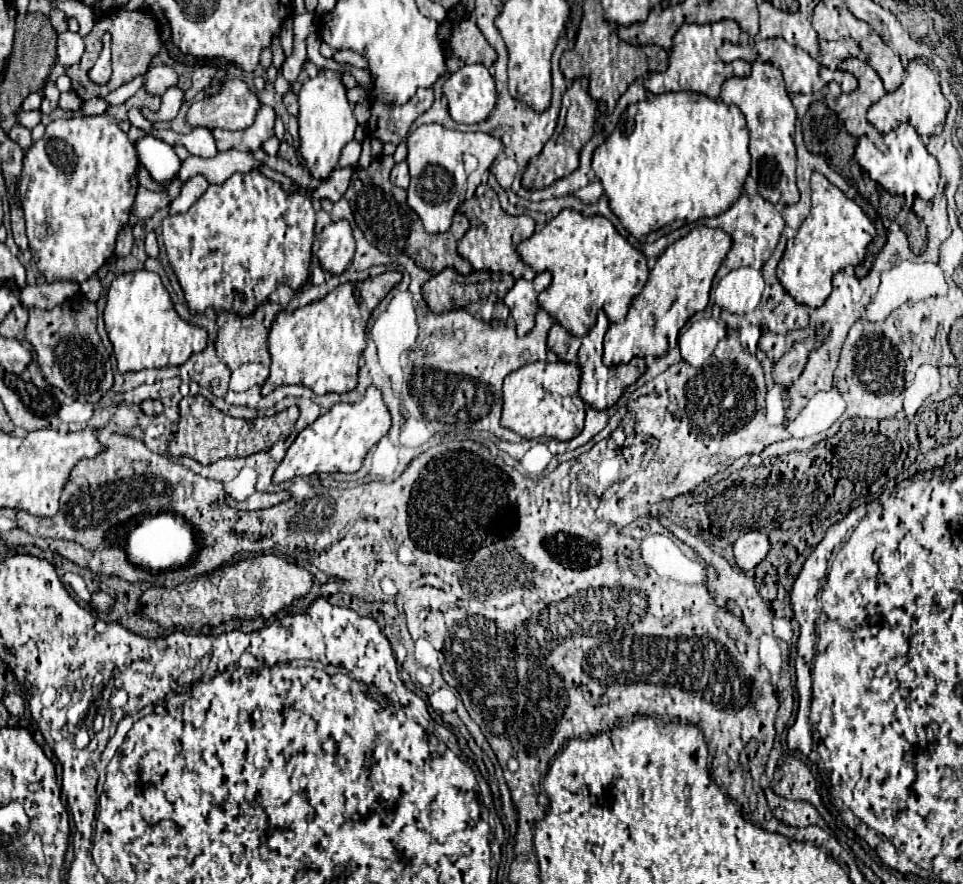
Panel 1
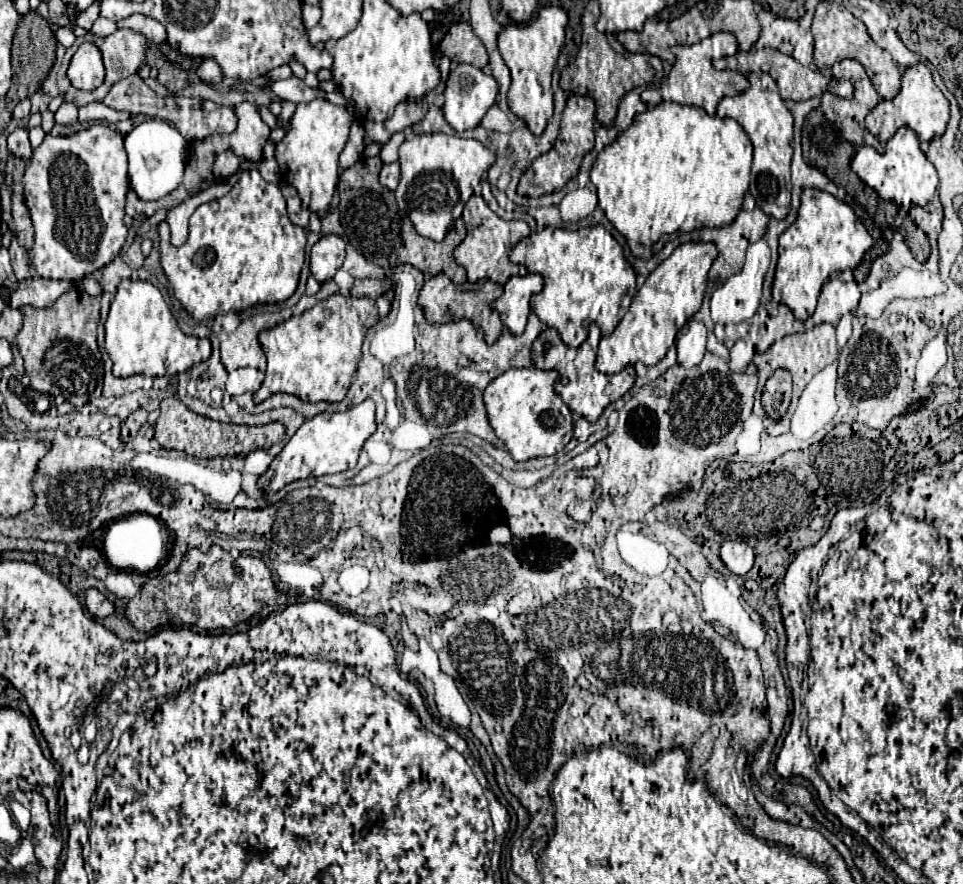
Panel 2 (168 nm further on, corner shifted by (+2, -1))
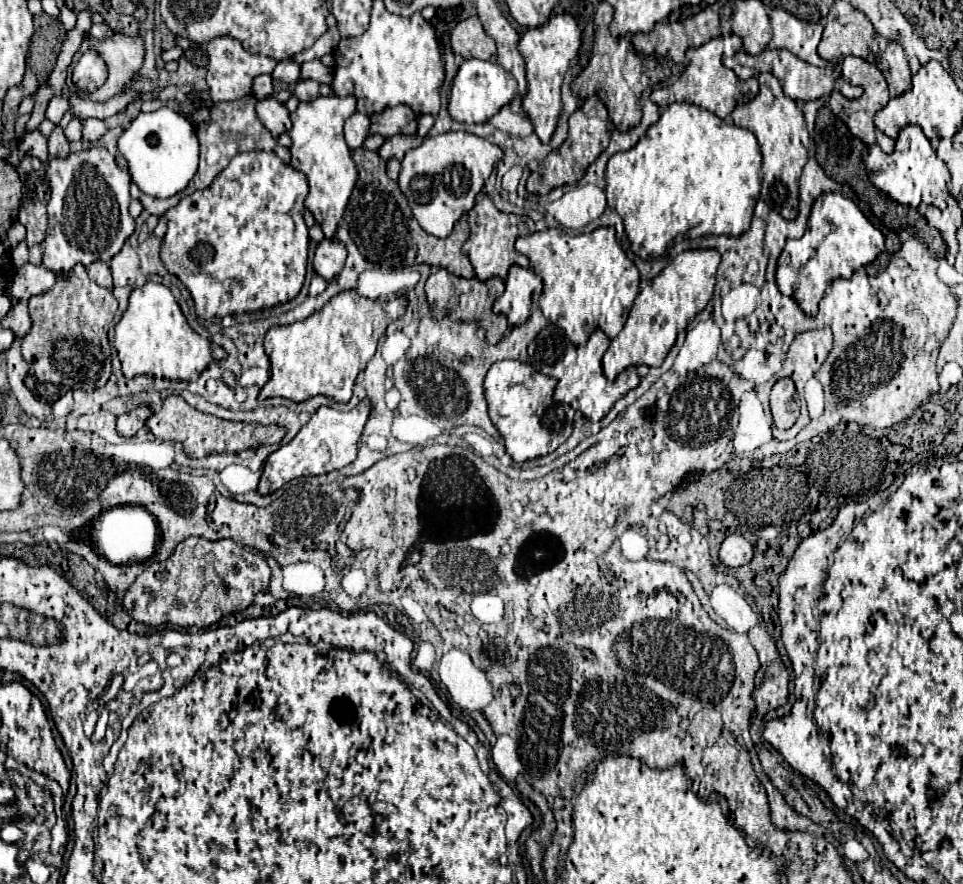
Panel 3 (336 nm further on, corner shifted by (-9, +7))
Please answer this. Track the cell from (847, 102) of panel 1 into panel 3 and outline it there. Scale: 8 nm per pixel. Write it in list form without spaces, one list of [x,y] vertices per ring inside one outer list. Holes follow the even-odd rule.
[[[860,57],[844,59],[842,77],[852,85],[864,87],[862,97],[850,101],[852,109],[848,109],[850,119],[846,121],[846,125],[854,137],[864,141],[866,145],[874,145],[876,143],[876,137],[874,137],[876,127],[872,123],[872,117],[876,115],[876,111],[886,107],[886,103],[890,99],[886,79],[876,65],[868,63]]]

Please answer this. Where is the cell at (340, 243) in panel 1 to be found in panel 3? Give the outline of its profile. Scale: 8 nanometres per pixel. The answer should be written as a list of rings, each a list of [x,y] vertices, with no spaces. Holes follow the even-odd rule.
[[[324,239],[316,247],[312,263],[314,263],[314,271],[324,281],[332,281],[342,271],[344,261],[346,261],[346,249],[344,249],[344,245],[340,241]]]

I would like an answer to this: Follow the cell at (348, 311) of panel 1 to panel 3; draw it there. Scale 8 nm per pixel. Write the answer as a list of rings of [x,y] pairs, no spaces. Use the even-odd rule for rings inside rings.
[[[352,289],[332,297],[330,303],[304,321],[272,327],[264,339],[264,351],[270,359],[270,381],[262,387],[260,399],[286,397],[300,403],[324,395],[338,403],[348,403],[356,375],[372,359],[386,327],[404,315],[404,309],[406,297],[392,299],[390,303],[370,301]]]

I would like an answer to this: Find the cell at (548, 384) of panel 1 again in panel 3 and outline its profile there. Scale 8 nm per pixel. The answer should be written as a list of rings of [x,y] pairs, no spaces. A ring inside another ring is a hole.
[[[498,361],[488,369],[484,379],[488,415],[500,431],[506,453],[512,457],[512,461],[524,463],[528,459],[548,455],[570,437],[574,409],[552,399],[554,387],[554,377],[546,377],[538,373],[532,365],[520,361]]]

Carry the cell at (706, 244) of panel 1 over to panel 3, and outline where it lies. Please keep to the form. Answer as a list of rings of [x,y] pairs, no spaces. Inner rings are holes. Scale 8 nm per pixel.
[[[696,249],[680,253],[660,275],[650,281],[650,287],[644,287],[628,315],[628,321],[618,337],[610,341],[610,347],[604,355],[604,375],[612,381],[624,369],[648,365],[660,367],[666,359],[670,347],[676,341],[680,329],[686,329],[686,323],[692,321],[712,299],[716,283],[716,267],[720,263],[718,251]]]

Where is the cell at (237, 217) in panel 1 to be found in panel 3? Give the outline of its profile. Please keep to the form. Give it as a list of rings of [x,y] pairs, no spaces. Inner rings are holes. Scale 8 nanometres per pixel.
[[[250,151],[250,153],[240,153],[236,155],[226,169],[222,169],[216,179],[212,181],[210,187],[202,191],[194,191],[192,195],[184,195],[176,207],[168,209],[164,213],[166,219],[166,235],[162,239],[162,249],[160,249],[160,259],[168,273],[176,275],[182,285],[190,291],[194,303],[196,303],[196,315],[202,319],[212,319],[212,317],[226,317],[226,315],[236,315],[236,313],[254,313],[260,309],[268,309],[286,301],[292,301],[304,283],[304,273],[306,273],[306,259],[308,259],[308,227],[304,223],[304,199],[308,195],[308,179],[302,171],[294,169],[292,165],[280,161],[276,153],[266,153],[266,151]]]

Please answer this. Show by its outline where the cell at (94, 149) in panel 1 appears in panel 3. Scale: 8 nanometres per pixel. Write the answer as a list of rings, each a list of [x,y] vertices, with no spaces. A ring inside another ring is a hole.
[[[90,147],[80,153],[70,153],[68,159],[52,159],[48,163],[48,179],[52,199],[48,203],[48,231],[42,243],[44,267],[50,271],[54,269],[54,273],[64,273],[76,263],[86,267],[98,259],[108,263],[134,233],[134,219],[128,213],[128,169],[120,169],[104,147]],[[92,231],[94,249],[90,249]]]

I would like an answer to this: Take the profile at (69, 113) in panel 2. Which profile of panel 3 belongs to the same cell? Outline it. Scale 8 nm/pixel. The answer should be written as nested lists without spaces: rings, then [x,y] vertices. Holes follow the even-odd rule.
[[[72,117],[72,121],[68,123],[68,127],[64,129],[64,135],[68,141],[80,141],[82,139],[82,125],[80,125],[80,119]]]

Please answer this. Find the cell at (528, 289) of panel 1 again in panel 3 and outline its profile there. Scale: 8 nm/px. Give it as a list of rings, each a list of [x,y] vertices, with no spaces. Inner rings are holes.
[[[512,265],[508,269],[506,291],[496,299],[492,311],[494,313],[504,313],[510,327],[526,323],[528,317],[530,317],[534,287],[542,287],[540,277],[532,269]]]

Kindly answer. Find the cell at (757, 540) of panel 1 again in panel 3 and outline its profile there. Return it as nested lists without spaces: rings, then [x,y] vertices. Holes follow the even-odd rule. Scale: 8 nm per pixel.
[[[730,535],[724,539],[718,557],[726,567],[746,565],[752,559],[752,545],[742,535]]]

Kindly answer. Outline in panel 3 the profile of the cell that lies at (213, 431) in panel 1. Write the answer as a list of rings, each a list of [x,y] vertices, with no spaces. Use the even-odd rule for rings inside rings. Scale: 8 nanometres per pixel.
[[[170,395],[164,399],[164,405],[160,411],[156,411],[148,421],[146,427],[150,433],[154,433],[158,439],[164,441],[178,441],[184,447],[184,453],[188,457],[206,457],[210,453],[242,453],[244,449],[256,449],[260,445],[274,445],[280,443],[284,437],[284,427],[278,425],[248,425],[248,423],[234,423],[224,421],[214,415],[206,415],[190,407],[182,397]]]

